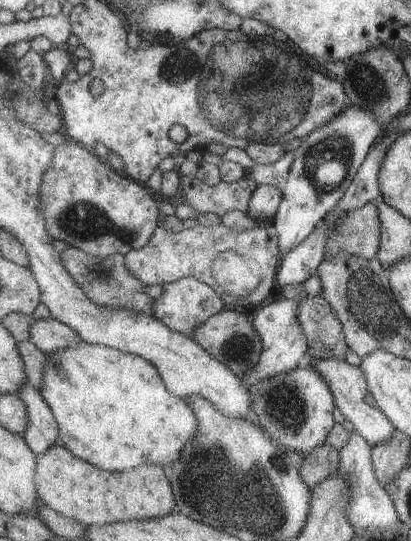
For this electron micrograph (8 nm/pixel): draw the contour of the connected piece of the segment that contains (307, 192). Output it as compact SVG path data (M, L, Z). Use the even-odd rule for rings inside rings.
M347 102L337 116L311 130L298 148L287 151L273 164L254 163L244 169L243 178L257 185L274 186L277 192L281 192L277 212L272 216L272 225L277 230L277 250L281 257L305 240L316 224L341 200L381 131L371 110L357 108Z

